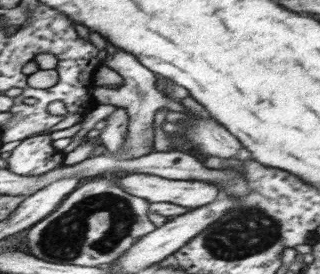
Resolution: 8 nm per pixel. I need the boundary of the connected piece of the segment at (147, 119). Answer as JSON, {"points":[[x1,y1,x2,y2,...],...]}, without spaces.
{"points":[[115,48,115,54,105,58,105,65,118,71,124,77,124,83,112,90,105,87,98,89,99,99,103,103,127,108,130,115,129,134,127,134,125,145,122,146,120,153,113,156,117,160,138,159,155,152,153,148,155,145,155,115,159,109,164,107,170,111,183,113,189,113,189,111,179,101,157,88,158,74,145,67,135,55,123,48]]}

